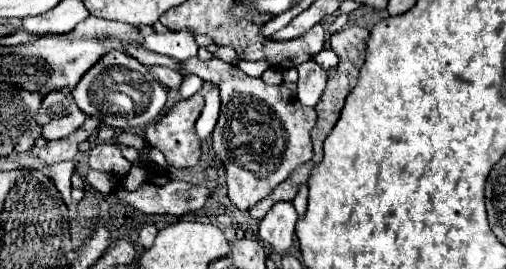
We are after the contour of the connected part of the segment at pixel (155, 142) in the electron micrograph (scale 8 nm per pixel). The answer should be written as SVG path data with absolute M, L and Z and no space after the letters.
M193 94L187 100L177 102L161 120L151 122L145 128L145 140L147 144L151 144L153 148L161 150L165 154L165 162L169 168L191 168L199 162L201 158L201 140L195 134L195 122L201 114L203 108L203 96L201 94Z

